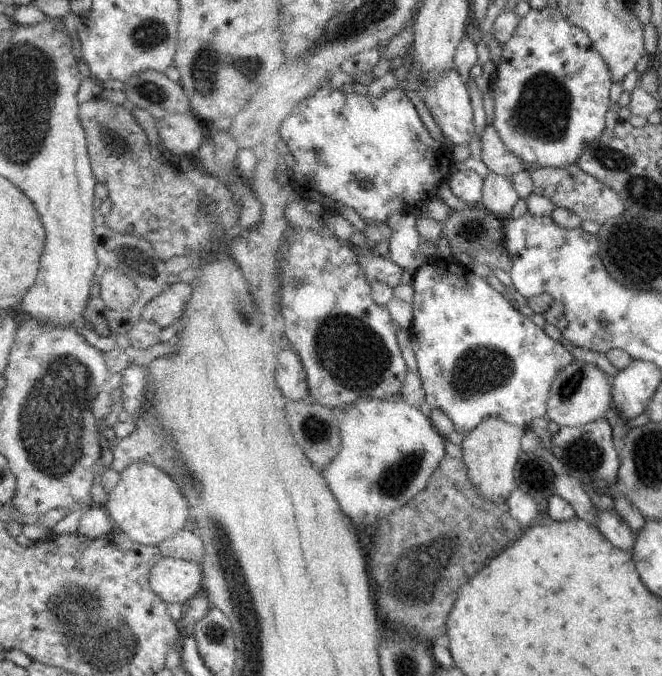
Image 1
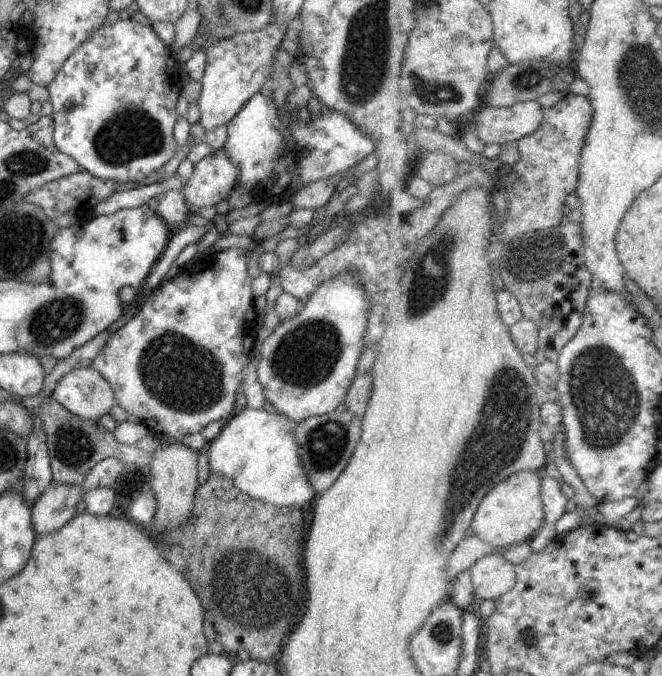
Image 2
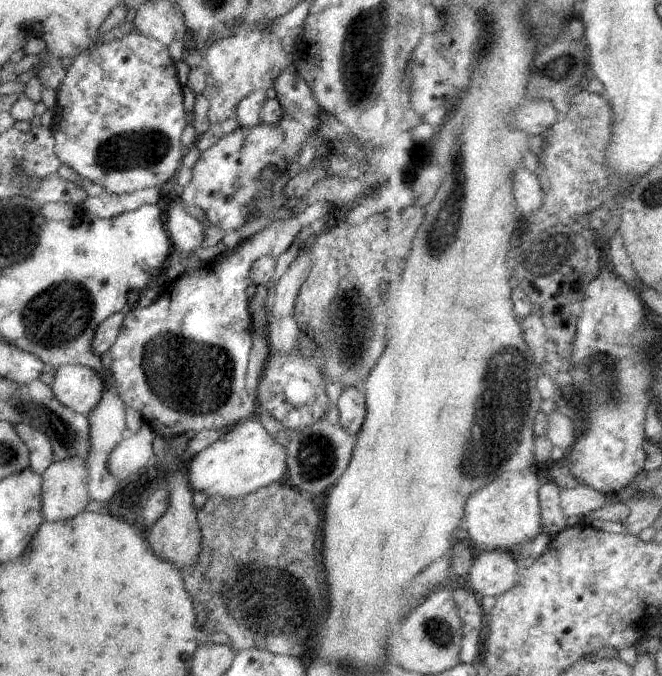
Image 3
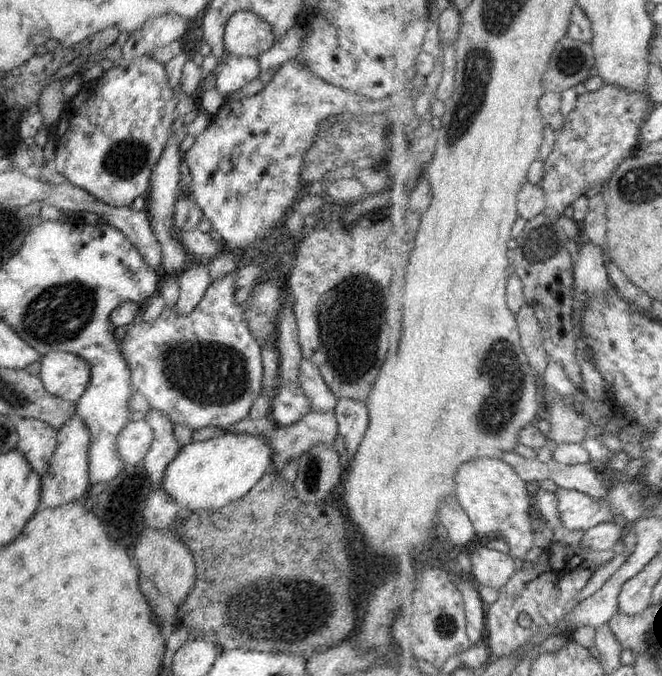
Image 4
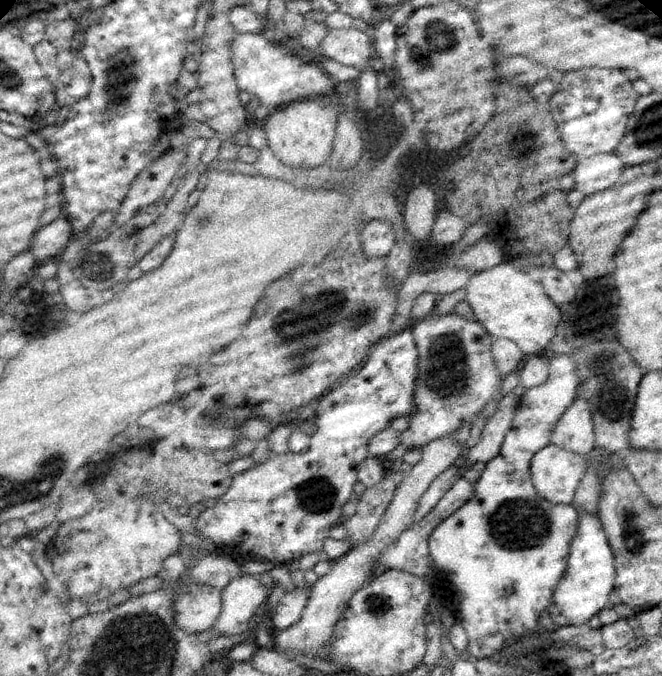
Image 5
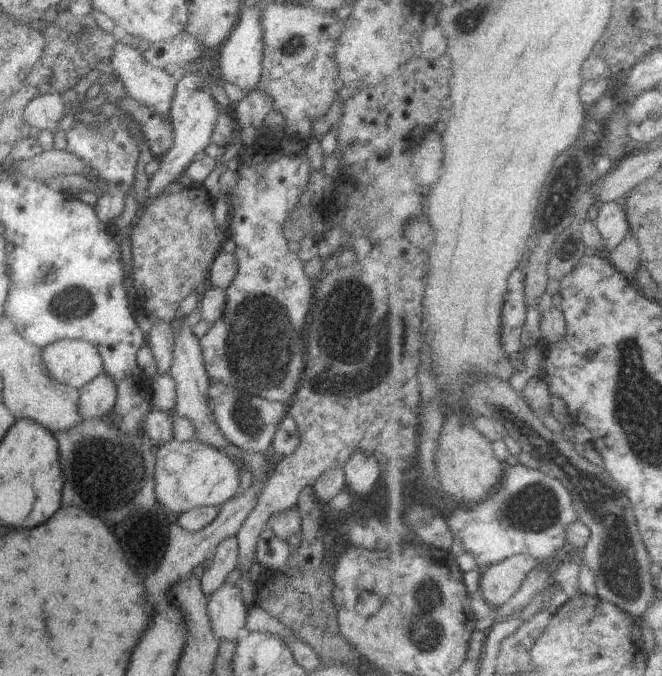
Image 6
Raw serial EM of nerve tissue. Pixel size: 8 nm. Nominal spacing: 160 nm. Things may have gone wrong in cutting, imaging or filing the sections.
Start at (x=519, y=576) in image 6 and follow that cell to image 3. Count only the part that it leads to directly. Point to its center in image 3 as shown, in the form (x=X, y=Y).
(x=496, y=573)

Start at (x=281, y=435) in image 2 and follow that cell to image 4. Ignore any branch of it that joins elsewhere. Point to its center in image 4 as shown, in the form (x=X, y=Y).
(x=211, y=474)

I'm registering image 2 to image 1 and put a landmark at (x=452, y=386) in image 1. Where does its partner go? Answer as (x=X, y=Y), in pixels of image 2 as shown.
(x=209, y=386)

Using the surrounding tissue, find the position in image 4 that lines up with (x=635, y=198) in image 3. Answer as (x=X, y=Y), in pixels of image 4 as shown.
(x=612, y=193)

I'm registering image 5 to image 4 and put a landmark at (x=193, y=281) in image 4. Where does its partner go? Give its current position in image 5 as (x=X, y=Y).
(x=402, y=468)

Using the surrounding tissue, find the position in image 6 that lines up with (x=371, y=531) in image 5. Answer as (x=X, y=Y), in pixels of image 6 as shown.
(x=180, y=211)

